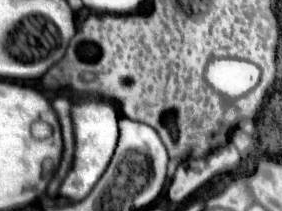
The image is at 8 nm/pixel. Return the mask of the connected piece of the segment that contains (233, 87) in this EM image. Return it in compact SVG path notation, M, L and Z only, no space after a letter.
M213 58L205 66L203 78L215 94L235 102L259 82L259 68L237 58Z

